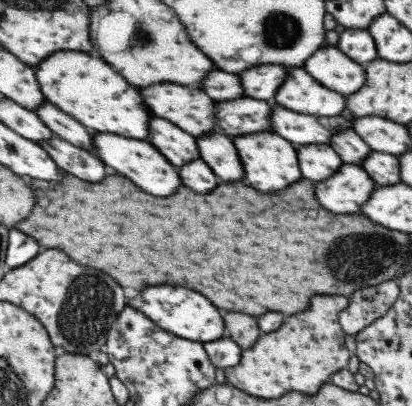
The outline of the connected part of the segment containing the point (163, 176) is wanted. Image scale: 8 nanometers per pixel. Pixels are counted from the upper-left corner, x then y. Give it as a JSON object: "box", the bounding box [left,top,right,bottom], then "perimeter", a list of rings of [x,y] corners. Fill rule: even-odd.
{"box":[93,132,183,196],"perimeter":[[[99,132],[95,146],[97,148],[94,148],[93,154],[97,154],[99,159],[107,164],[107,168],[111,166],[113,170],[125,174],[127,178],[131,178],[137,186],[141,186],[149,194],[171,196],[183,184],[177,168],[159,152],[159,148],[155,144],[151,144],[148,140],[133,140],[133,138],[125,138],[125,136]]]}

